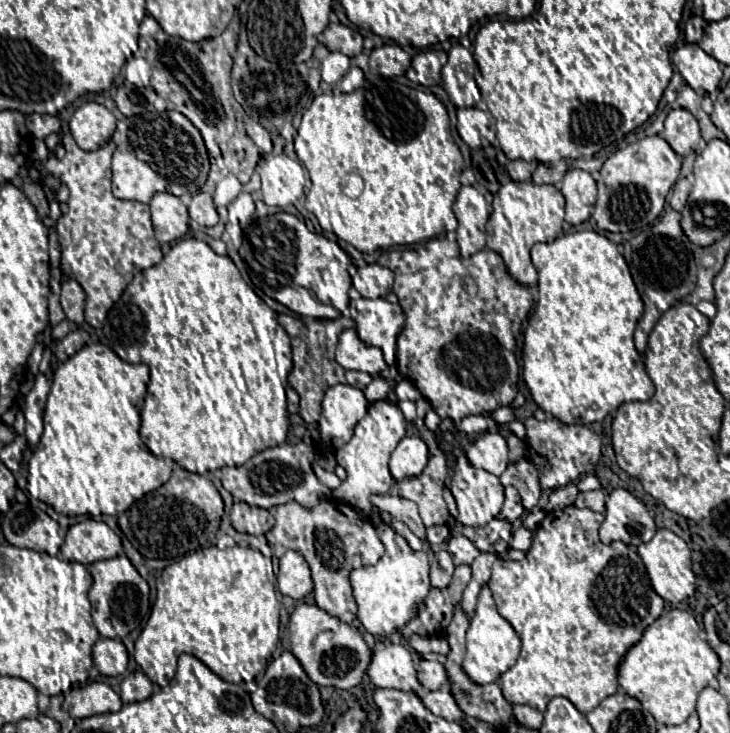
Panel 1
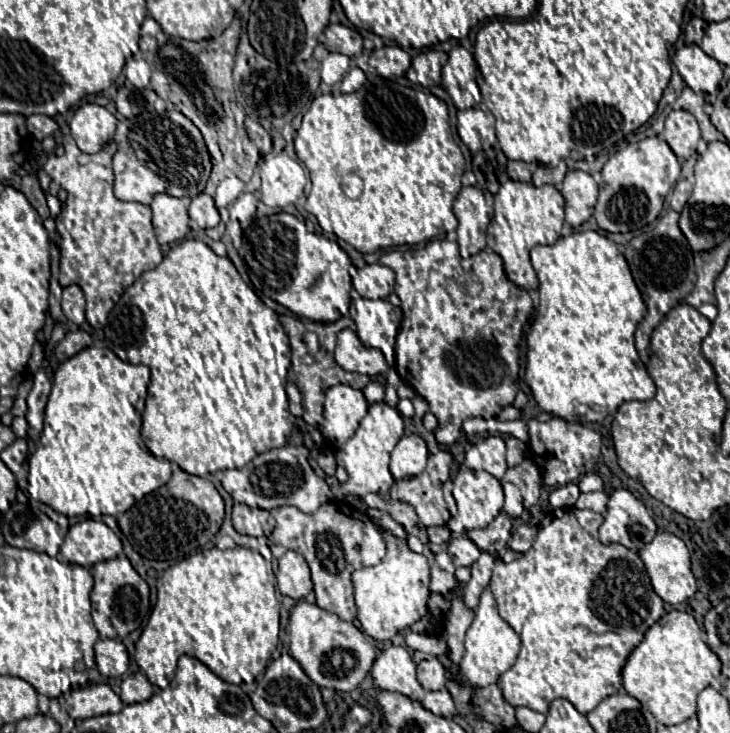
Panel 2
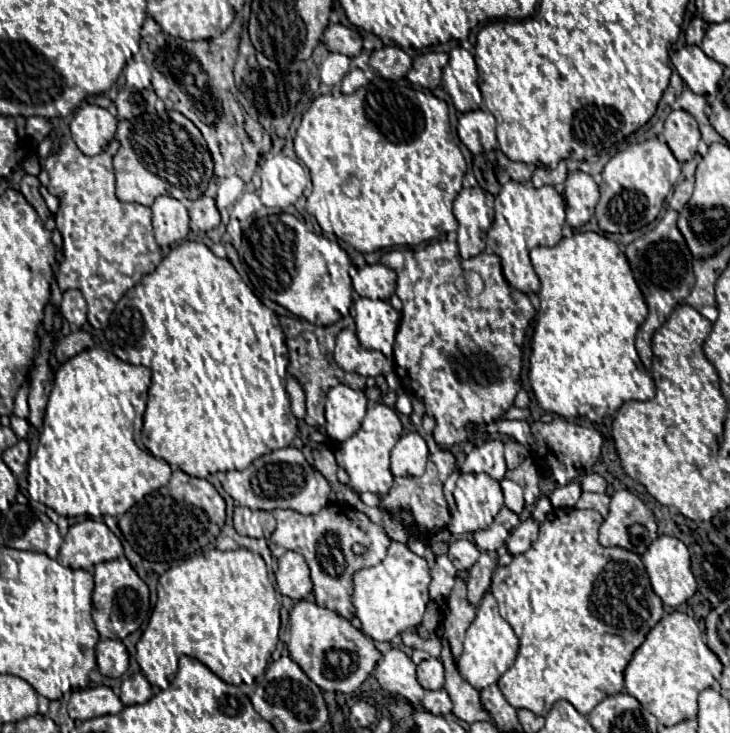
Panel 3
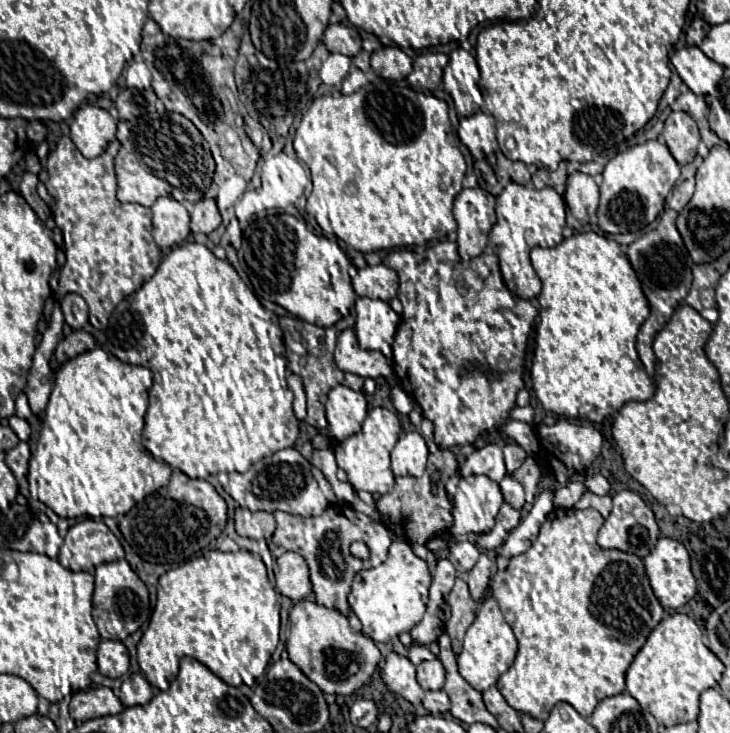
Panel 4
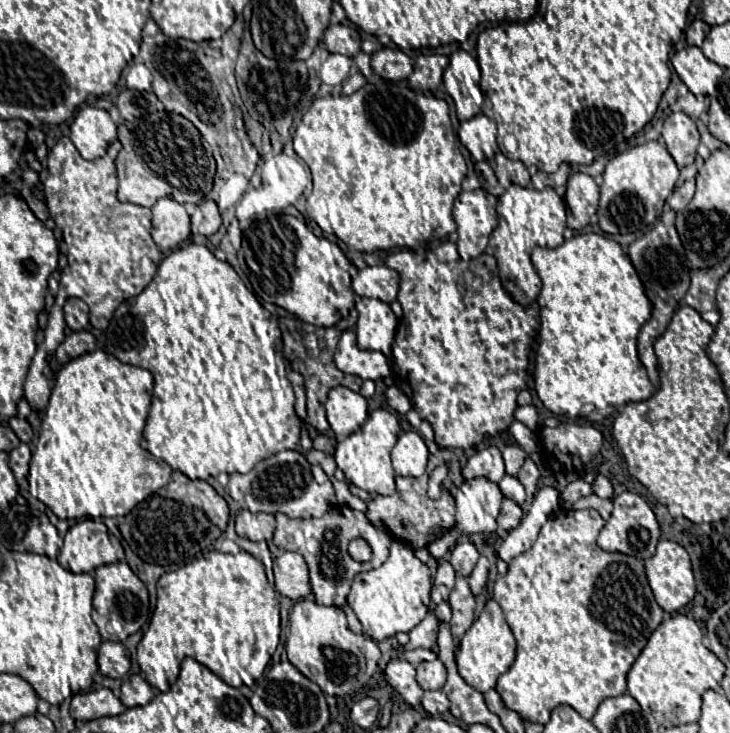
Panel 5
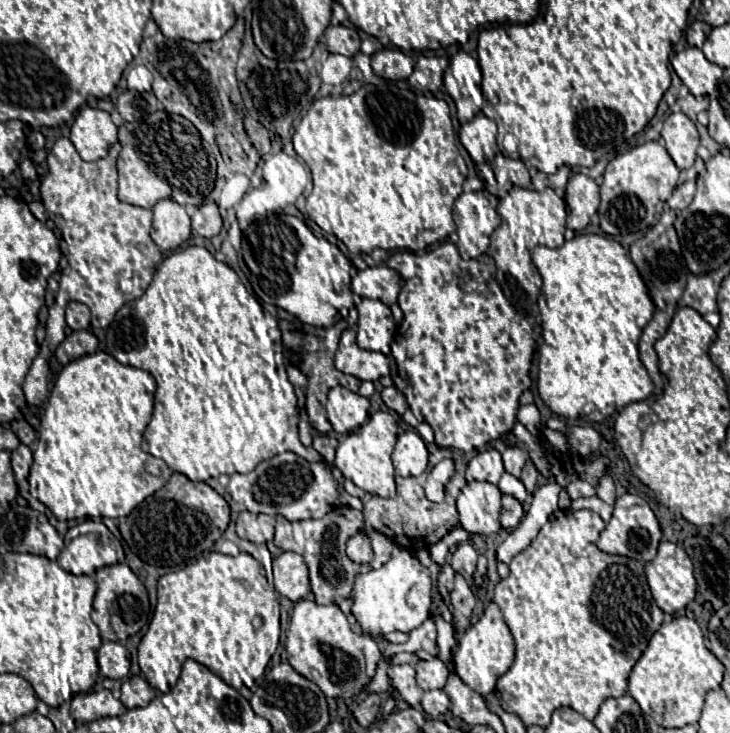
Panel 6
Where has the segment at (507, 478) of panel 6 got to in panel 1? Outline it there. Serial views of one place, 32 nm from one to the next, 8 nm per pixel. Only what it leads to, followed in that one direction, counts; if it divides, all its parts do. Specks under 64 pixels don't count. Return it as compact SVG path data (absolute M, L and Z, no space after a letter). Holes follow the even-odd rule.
M508 486L504 492L506 492L506 502L504 502L498 518L508 520L508 522L516 522L522 518L522 512L524 512L522 502L520 502L520 494L512 486Z

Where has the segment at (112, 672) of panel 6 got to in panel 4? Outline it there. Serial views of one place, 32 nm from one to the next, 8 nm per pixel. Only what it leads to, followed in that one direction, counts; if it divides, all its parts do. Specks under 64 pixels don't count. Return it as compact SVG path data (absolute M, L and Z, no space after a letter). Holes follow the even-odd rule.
M102 640L98 644L98 670L102 676L120 678L128 666L128 652L120 640Z

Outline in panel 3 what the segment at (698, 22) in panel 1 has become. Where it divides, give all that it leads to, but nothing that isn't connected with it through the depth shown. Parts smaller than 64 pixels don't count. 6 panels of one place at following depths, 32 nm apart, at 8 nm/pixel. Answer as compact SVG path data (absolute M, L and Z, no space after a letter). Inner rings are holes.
M694 17L690 24L688 25L686 33L686 43L688 45L697 45L699 46L705 35L705 22L699 18Z

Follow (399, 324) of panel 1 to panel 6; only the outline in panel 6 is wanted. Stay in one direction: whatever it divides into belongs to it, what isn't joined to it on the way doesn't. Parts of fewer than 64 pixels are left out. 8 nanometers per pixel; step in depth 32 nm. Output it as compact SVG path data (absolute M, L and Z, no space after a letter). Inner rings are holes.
M356 298L358 308L358 346L364 350L378 350L390 354L390 344L394 340L396 322L392 318L390 306L380 300Z

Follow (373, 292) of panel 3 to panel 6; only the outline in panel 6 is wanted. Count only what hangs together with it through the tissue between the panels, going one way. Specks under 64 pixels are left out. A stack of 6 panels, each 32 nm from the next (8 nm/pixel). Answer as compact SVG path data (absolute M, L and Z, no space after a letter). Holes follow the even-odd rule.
M380 264L356 272L352 278L352 290L362 298L374 298L392 306L402 290L402 278L396 270Z

